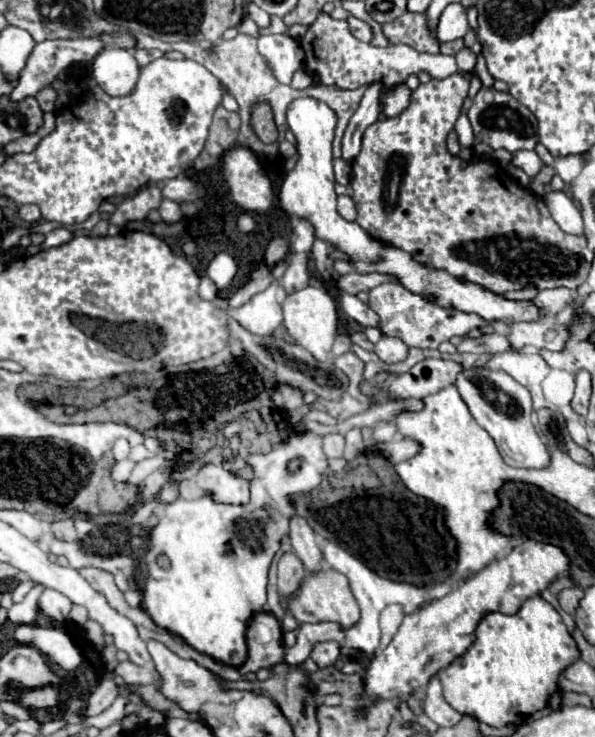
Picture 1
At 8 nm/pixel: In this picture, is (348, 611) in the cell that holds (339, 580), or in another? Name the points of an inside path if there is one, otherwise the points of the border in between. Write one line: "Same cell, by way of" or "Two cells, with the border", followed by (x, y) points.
Same cell, by way of (338, 598)

